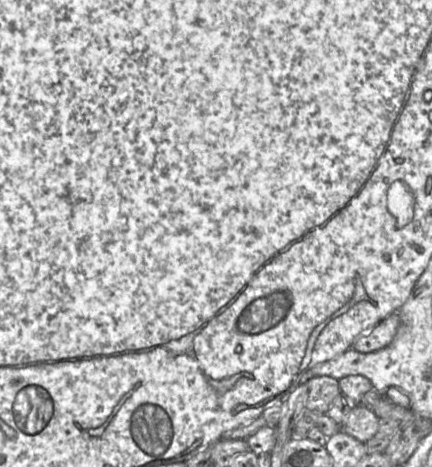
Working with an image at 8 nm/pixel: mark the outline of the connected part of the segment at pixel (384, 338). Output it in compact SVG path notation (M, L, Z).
M398 313L391 314L370 331L359 336L350 349L361 353L371 353L383 349L392 342L399 326Z

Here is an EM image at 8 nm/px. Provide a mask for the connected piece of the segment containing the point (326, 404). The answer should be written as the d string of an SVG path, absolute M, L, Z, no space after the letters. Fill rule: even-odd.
M330 376L308 378L307 409L325 415L335 398L341 394L339 380Z

